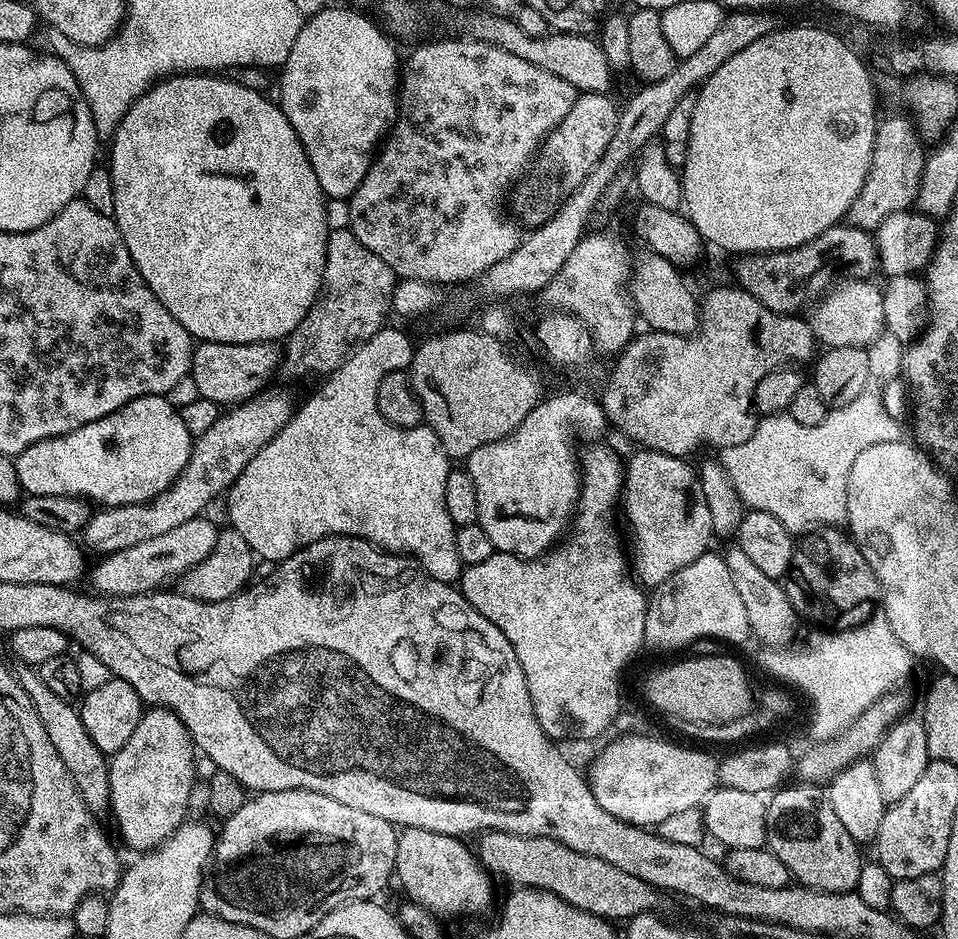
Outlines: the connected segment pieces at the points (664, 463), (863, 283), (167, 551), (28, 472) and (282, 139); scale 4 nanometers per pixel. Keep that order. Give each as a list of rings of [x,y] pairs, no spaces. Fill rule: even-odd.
[[[636,450],[632,461],[626,464],[626,504],[628,500],[628,516],[632,519],[632,526],[640,542],[640,558],[636,562],[639,581],[646,586],[655,586],[670,574],[682,570],[682,566],[690,566],[694,558],[709,551],[710,542],[713,543],[712,527],[710,526],[710,510],[706,510],[706,502],[698,494],[698,476],[688,465],[687,459],[662,454]]]
[[[844,280],[837,288],[832,288],[816,304],[812,317],[807,317],[807,323],[812,327],[813,337],[821,340],[824,348],[837,348],[838,346],[852,346],[859,344],[867,346],[872,339],[885,329],[883,316],[883,294],[879,287],[875,288],[868,280]]]
[[[204,519],[182,522],[182,526],[174,526],[174,530],[158,534],[158,538],[150,538],[126,550],[109,553],[96,568],[95,591],[106,596],[139,596],[153,591],[163,576],[168,576],[171,572],[180,574],[191,568],[216,543],[217,525]]]
[[[167,395],[139,396],[94,422],[86,422],[86,426],[78,426],[78,430],[26,446],[26,450],[14,457],[14,463],[21,489],[28,496],[83,496],[98,500],[104,506],[145,504],[164,492],[176,481],[178,474],[182,474],[193,443],[194,437],[188,433],[176,405]]]
[[[176,74],[153,84],[130,106],[110,140],[110,167],[114,178],[112,216],[126,242],[126,250],[130,250],[130,258],[134,258],[134,266],[138,266],[138,274],[142,274],[146,286],[150,286],[158,302],[162,302],[162,306],[166,306],[166,310],[170,310],[170,314],[186,326],[193,338],[200,342],[209,340],[223,344],[253,344],[267,340],[280,342],[291,336],[308,317],[320,295],[330,231],[326,222],[326,197],[322,186],[318,186],[318,174],[314,174],[314,166],[310,166],[310,158],[279,103],[275,99],[267,100],[262,93],[244,84],[219,80],[218,77],[216,74]]]

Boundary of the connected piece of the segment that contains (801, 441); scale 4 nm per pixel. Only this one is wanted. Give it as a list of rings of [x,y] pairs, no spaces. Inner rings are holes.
[[[872,380],[872,384],[868,384],[868,392],[858,394],[858,398],[849,404],[833,407],[826,418],[818,422],[818,426],[802,426],[794,422],[787,411],[761,415],[756,421],[754,434],[750,434],[746,442],[719,449],[718,464],[724,469],[730,486],[745,509],[772,514],[789,532],[803,534],[821,526],[840,526],[848,518],[846,490],[848,480],[854,474],[858,454],[878,442],[894,442],[898,439],[896,420],[891,414],[888,404],[880,408],[880,380]]]

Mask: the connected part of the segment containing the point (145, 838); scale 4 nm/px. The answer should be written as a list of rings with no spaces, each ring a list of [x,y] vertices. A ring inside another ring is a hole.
[[[152,706],[140,717],[138,727],[134,734],[126,741],[122,750],[114,753],[110,760],[108,781],[110,782],[110,810],[116,814],[120,822],[120,830],[124,834],[128,844],[137,848],[137,853],[143,854],[151,849],[159,847],[166,837],[172,835],[175,828],[185,823],[184,816],[190,811],[190,794],[192,785],[197,783],[196,776],[197,749],[192,742],[192,735],[186,730],[180,715],[165,706]]]

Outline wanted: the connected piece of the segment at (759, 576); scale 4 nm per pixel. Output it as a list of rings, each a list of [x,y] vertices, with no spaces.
[[[734,546],[729,553],[725,553],[724,559],[730,569],[733,585],[741,597],[742,606],[746,609],[749,633],[753,639],[760,640],[766,645],[764,647],[772,650],[782,650],[789,647],[791,645],[789,643],[796,636],[800,616],[789,599],[785,587],[779,581],[763,574],[762,570],[759,570],[758,566],[755,566],[754,562],[742,553],[739,546]]]

